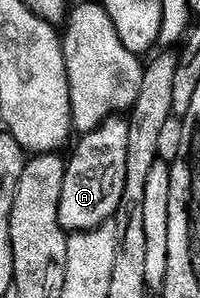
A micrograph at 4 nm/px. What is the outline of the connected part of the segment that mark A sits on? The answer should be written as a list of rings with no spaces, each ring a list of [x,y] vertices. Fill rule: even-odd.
[[[111,115],[92,131],[77,138],[69,160],[65,162],[63,183],[58,203],[59,227],[67,234],[79,233],[105,225],[111,220],[120,203],[122,178],[106,161],[121,163],[128,147],[128,123],[122,115]]]

